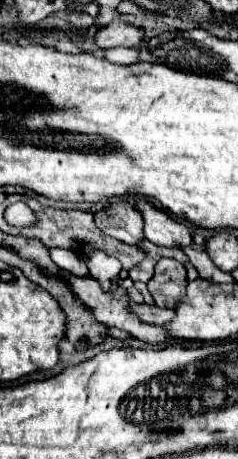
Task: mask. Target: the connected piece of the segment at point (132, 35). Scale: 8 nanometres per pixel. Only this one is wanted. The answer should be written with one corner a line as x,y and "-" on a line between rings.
116,18
108,28
98,30
94,40
102,50
108,50
108,48
114,48
114,46
134,48
142,42
142,30
132,26
132,24
122,22
120,18

